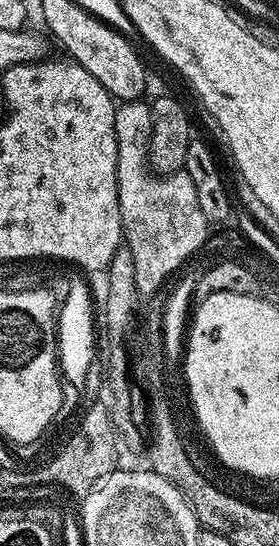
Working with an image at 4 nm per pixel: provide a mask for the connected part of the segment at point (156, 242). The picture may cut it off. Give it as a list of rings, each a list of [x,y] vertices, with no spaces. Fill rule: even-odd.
[[[124,100],[116,107],[114,132],[118,144],[116,183],[120,189],[120,225],[126,249],[134,260],[134,280],[137,295],[152,294],[191,254],[200,248],[197,242],[204,237],[204,219],[200,217],[198,198],[191,178],[185,172],[157,176],[146,161],[146,146],[136,134],[147,135],[152,128],[152,112],[147,101]]]

